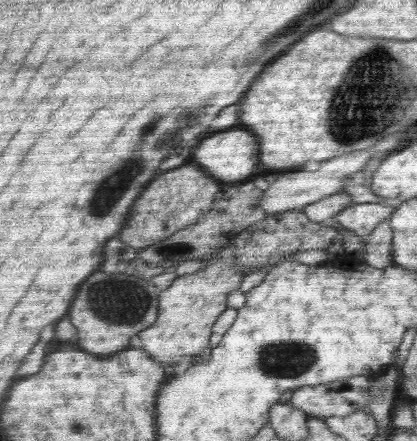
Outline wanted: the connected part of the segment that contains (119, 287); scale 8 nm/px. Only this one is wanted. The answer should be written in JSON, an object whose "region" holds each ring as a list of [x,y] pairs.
{"region":[[[94,273],[90,275],[76,293],[76,299],[68,311],[72,325],[78,329],[78,345],[82,351],[94,355],[110,355],[128,347],[128,339],[150,327],[158,315],[161,289],[152,286],[140,274]]]}

